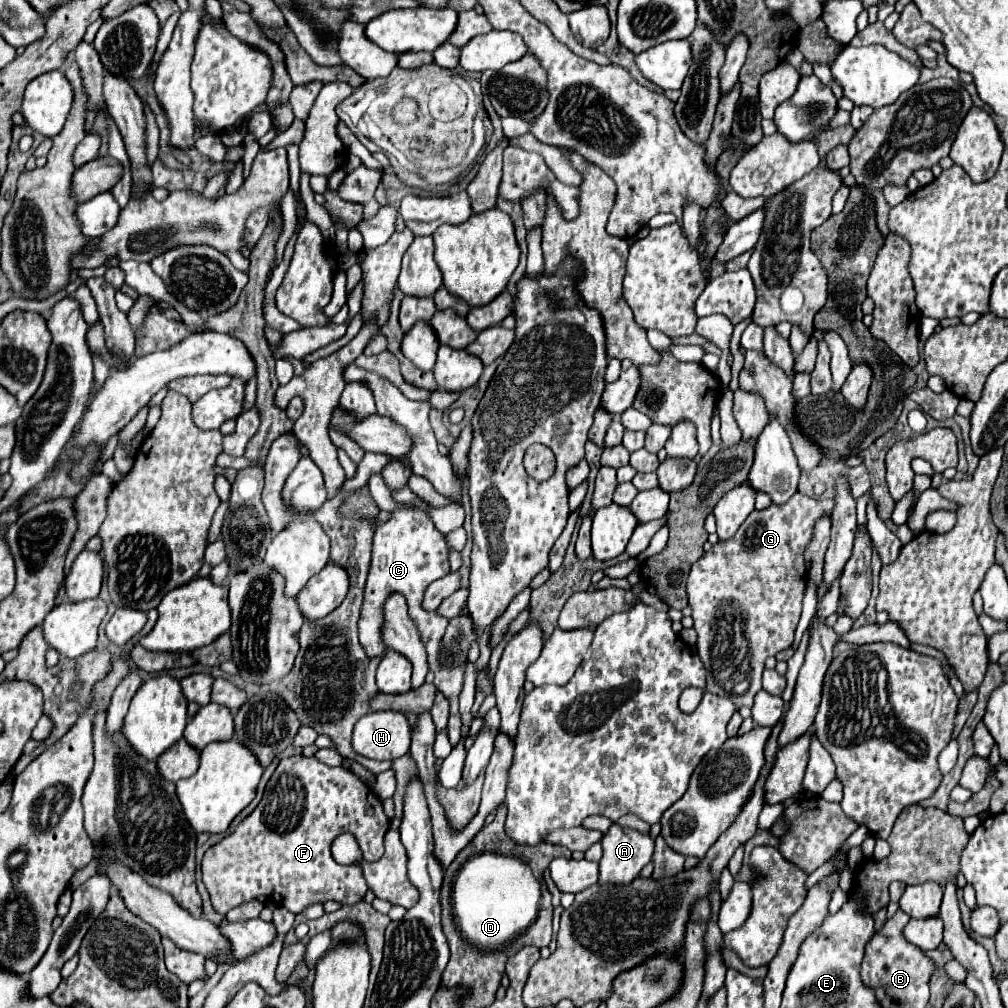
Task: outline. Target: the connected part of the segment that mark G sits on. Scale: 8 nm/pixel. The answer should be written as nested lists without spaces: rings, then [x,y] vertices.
[[[796,492],[796,496],[782,506],[770,504],[764,510],[750,512],[730,540],[716,542],[710,552],[692,564],[686,588],[688,602],[692,606],[694,630],[698,632],[698,656],[704,662],[708,676],[708,692],[730,698],[736,706],[752,706],[754,696],[762,690],[760,680],[764,672],[764,660],[792,646],[806,590],[802,552],[812,538],[814,520],[830,510],[832,500],[814,500]]]

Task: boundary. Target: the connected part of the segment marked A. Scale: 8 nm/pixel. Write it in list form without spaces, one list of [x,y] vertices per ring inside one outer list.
[[[612,824],[602,838],[602,848],[604,848],[604,856],[600,860],[598,884],[630,884],[632,880],[640,878],[640,870],[652,860],[654,842],[650,840],[648,834],[640,834],[638,830]]]

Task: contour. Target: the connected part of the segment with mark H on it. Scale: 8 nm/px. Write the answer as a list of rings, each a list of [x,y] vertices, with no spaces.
[[[368,712],[352,732],[356,754],[374,760],[394,760],[410,748],[410,724],[402,712]]]

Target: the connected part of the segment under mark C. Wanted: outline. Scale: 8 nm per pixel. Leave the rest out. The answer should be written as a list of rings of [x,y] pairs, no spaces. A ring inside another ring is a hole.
[[[402,506],[398,510],[390,512],[388,522],[378,524],[374,532],[374,546],[372,546],[372,564],[366,580],[364,590],[364,604],[362,604],[362,616],[360,616],[360,644],[368,652],[368,656],[378,656],[386,650],[380,638],[380,626],[382,626],[382,604],[388,598],[390,592],[400,592],[408,600],[410,616],[416,622],[416,628],[420,630],[422,644],[428,650],[428,662],[430,670],[434,672],[434,686],[444,692],[444,696],[450,700],[450,720],[448,720],[448,736],[452,746],[458,744],[460,732],[462,732],[462,720],[458,712],[458,694],[462,690],[462,678],[464,668],[440,668],[438,666],[438,648],[440,638],[444,636],[444,628],[448,624],[446,618],[438,616],[436,612],[426,612],[420,602],[424,596],[424,590],[430,582],[446,576],[450,572],[448,564],[448,544],[444,540],[444,534],[432,524],[432,520],[416,506]]]

